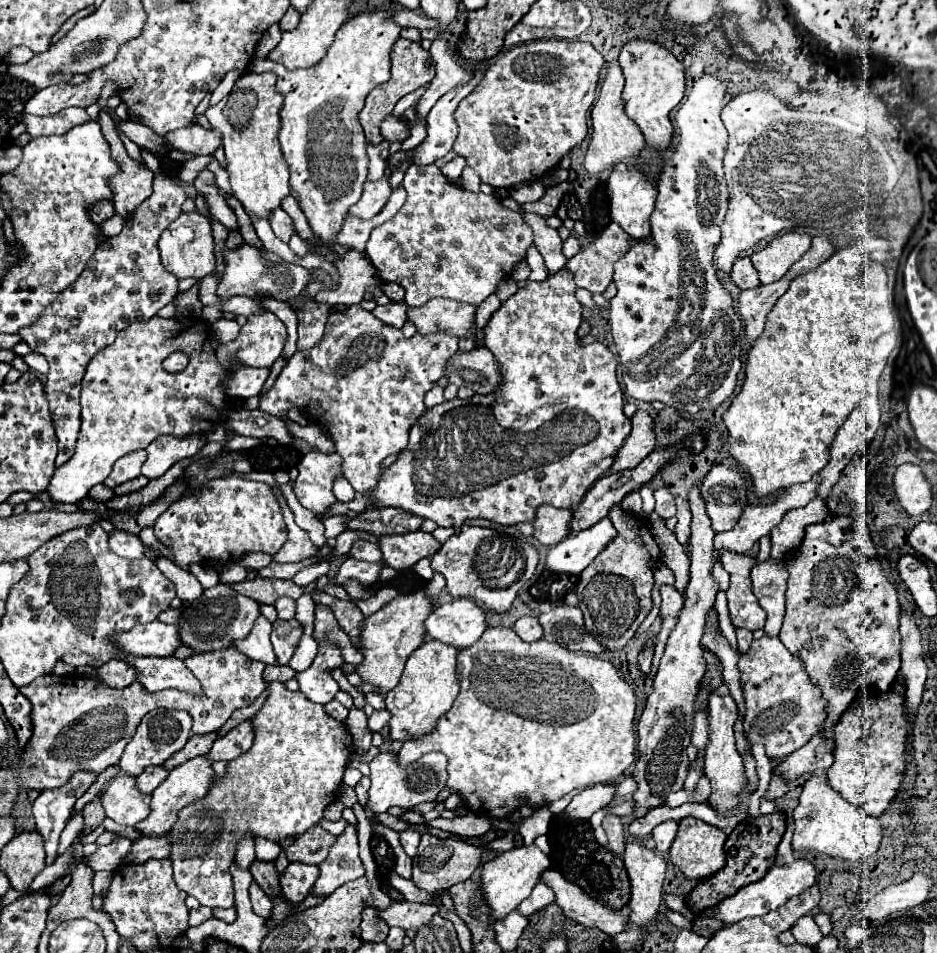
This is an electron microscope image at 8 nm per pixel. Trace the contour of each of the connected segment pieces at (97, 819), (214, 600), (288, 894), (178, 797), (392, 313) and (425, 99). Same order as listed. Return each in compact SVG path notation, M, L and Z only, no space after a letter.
M95 798L95 802L89 802L83 808L83 818L85 818L83 834L91 834L105 820L105 812L103 812L103 806L101 806L99 798Z
M217 584L213 588L203 590L201 598L191 602L181 610L179 616L179 630L181 642L189 646L193 652L209 652L209 650L223 650L231 648L235 640L243 640L249 636L253 622L261 616L259 612L261 602L235 592L227 584Z
M291 862L281 876L281 888L283 888L281 896L297 906L311 892L311 886L319 876L317 870L319 870L317 866Z
M197 756L197 758L191 758L187 760L185 764L173 768L169 772L169 776L161 782L161 786L157 786L153 790L153 800L151 800L151 814L149 818L137 822L137 830L141 832L141 836L161 836L161 834L167 834L177 818L177 812L195 802L197 798L203 798L209 790L209 786L213 784L213 768L211 768L211 762L207 760L207 756Z
M391 302L391 304L385 304L385 306L375 306L375 310L371 310L371 312L381 322L395 326L395 328L401 328L403 322L407 320L405 310L407 310L407 306L403 302Z
M433 40L433 46L429 50L429 54L433 56L435 60L435 68L437 68L437 74L433 78L433 84L429 84L427 92L421 96L419 104L417 104L417 118L419 120L425 120L429 110L435 106L435 102L449 90L453 90L453 86L461 86L465 82L469 82L469 78L473 74L469 74L467 70L463 70L459 66L459 62L455 60L453 52L447 50L445 42L443 40Z

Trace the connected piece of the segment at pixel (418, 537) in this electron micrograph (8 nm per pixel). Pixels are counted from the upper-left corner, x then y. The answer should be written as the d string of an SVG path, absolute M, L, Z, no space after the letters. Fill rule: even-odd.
M409 532L409 534L385 534L379 536L379 548L383 552L383 560L395 570L409 570L423 556L435 554L439 550L439 542L425 532Z

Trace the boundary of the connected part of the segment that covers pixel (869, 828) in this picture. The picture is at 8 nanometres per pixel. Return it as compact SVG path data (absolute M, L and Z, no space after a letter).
M823 772L813 774L811 780L805 782L803 792L799 796L799 804L793 810L793 840L791 848L795 852L817 852L833 858L841 858L853 864L861 864L865 858L871 858L881 842L881 822L863 814L859 808L841 798L827 784L827 776Z

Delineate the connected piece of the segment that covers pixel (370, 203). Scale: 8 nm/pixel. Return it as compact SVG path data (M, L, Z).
M385 176L381 180L377 180L377 182L365 182L363 196L355 206L349 208L349 216L373 218L375 214L381 212L381 208L389 200L389 196L391 196L391 186L389 186Z

